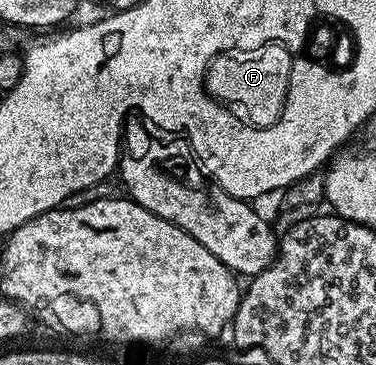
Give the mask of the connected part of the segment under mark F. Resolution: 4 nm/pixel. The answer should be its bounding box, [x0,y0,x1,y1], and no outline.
[200,43,302,131]

